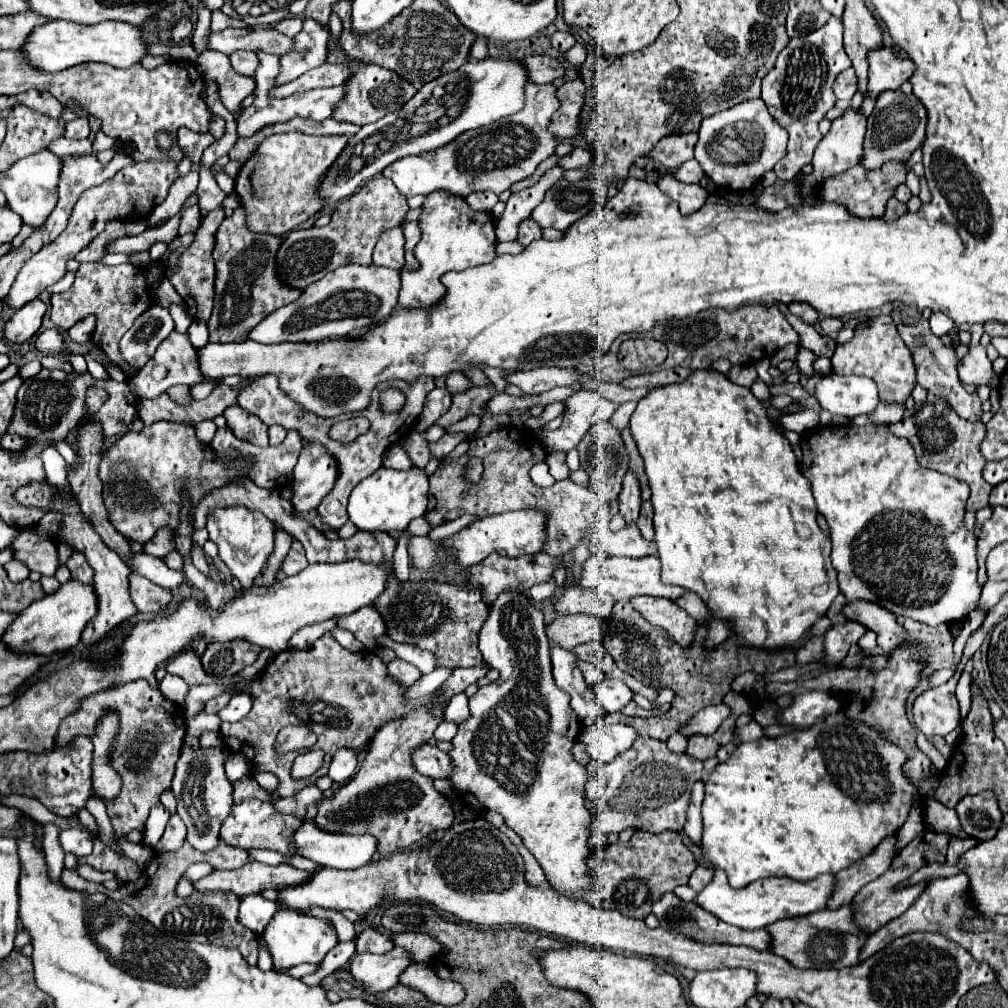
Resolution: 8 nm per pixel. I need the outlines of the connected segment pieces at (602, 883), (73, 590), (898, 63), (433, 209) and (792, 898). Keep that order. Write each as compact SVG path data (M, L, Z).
M666 830L660 834L634 832L626 844L616 842L604 850L594 850L588 856L588 866L592 866L592 874L596 874L596 886L592 886L586 898L588 902L592 900L590 904L596 906L600 898L604 910L616 910L628 918L646 918L652 912L652 904L660 900L662 894L688 882L698 860L678 832Z
M68 580L56 592L46 594L44 598L32 602L28 610L20 612L16 618L16 624L12 624L6 630L2 640L12 650L52 654L52 652L76 646L80 642L80 634L84 632L88 622L96 618L96 614L98 614L98 596L96 596L94 586L78 582L78 580Z
M892 48L872 50L868 54L868 90L860 110L868 116L876 104L876 96L884 90L898 90L912 76L912 62L894 58Z
M432 192L424 202L424 212L420 216L422 240L414 248L414 256L418 260L416 270L400 272L400 306L402 308L428 308L434 306L444 296L444 286L440 284L440 276L450 270L466 270L470 266L480 266L490 262L496 252L496 234L494 220L488 212L474 212L460 196L450 196L448 192Z
M716 870L714 880L698 894L698 904L704 906L704 910L716 914L720 920L734 924L738 928L744 930L758 930L758 928L766 928L772 922L784 920L784 918L796 918L796 916L808 916L812 912L818 910L826 910L828 908L828 900L832 898L836 888L836 878L832 874L824 874L820 878L808 880L808 882L798 882L786 876L780 878L764 878L760 882L752 882L746 888L734 890L728 880L724 878L724 874L720 874L720 870Z

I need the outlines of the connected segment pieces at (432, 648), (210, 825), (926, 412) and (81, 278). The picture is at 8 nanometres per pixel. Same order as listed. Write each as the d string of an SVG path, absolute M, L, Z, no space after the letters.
M392 574L386 592L376 600L376 608L388 618L388 634L392 634L394 642L406 642L420 650L434 652L438 666L458 668L480 666L480 662L484 662L478 650L478 634L488 618L488 606L484 606L480 592L436 582L406 582L400 586Z
M188 746L182 748L180 760L176 762L176 774L172 780L172 790L178 802L178 816L188 828L186 842L200 850L200 852L210 852L218 846L220 842L220 828L222 822L228 818L232 812L232 784L228 782L224 774L224 760L228 758L228 750L224 748L212 748L212 750L192 750Z
M932 400L932 402L926 402L922 412L914 414L908 420L904 418L892 424L890 430L898 438L906 438L910 442L910 446L916 450L916 458L920 466L954 476L956 480L962 480L970 486L970 498L966 504L968 512L978 512L980 508L986 508L990 504L988 496L992 486L982 478L982 470L986 462L978 450L978 444L986 434L986 428L982 422L962 420L954 410L950 410L950 406L944 400Z
M123 263L120 266L104 266L104 264L82 264L76 272L76 280L70 286L70 290L54 294L52 296L52 308L50 308L50 320L60 330L70 330L78 320L82 320L88 314L96 316L96 330L92 336L92 342L98 344L106 356L114 362L118 362L128 376L134 374L134 370L128 370L124 366L124 358L120 358L118 342L122 334L132 326L132 322L148 308L150 296L138 296L144 294L144 272L131 263Z

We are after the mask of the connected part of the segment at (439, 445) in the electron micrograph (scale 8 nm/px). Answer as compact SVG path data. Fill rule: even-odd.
M446 432L436 444L430 444L430 450L432 450L432 454L434 454L438 460L442 460L442 458L446 458L464 438L466 438L464 432L458 432L458 434Z

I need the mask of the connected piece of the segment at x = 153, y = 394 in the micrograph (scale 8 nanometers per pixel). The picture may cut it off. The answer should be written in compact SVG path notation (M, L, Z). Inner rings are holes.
M172 330L172 334L160 344L156 354L148 362L148 366L144 370L140 370L134 378L130 378L130 390L138 400L146 400L146 398L158 398L162 392L166 392L174 384L194 386L198 382L202 382L202 374L200 374L200 368L198 368L196 350L190 344L186 334Z

